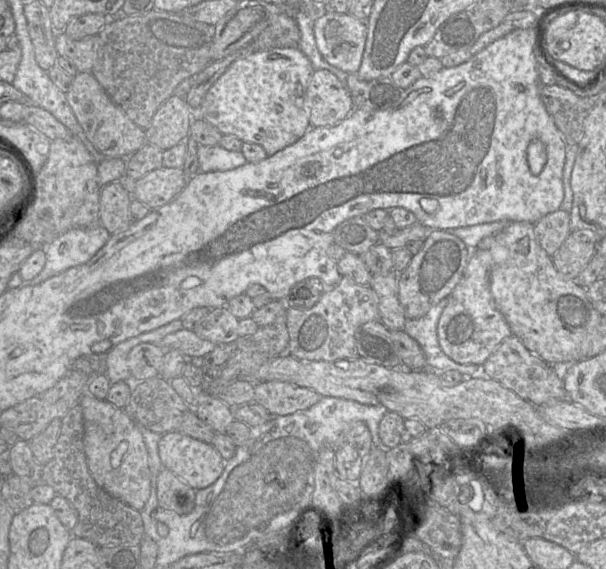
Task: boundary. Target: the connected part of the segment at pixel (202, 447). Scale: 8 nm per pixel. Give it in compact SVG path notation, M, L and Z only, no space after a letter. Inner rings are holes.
M179 431L163 434L158 442L158 452L163 467L172 471L195 490L212 485L221 476L225 468L226 461L212 444L194 439Z

